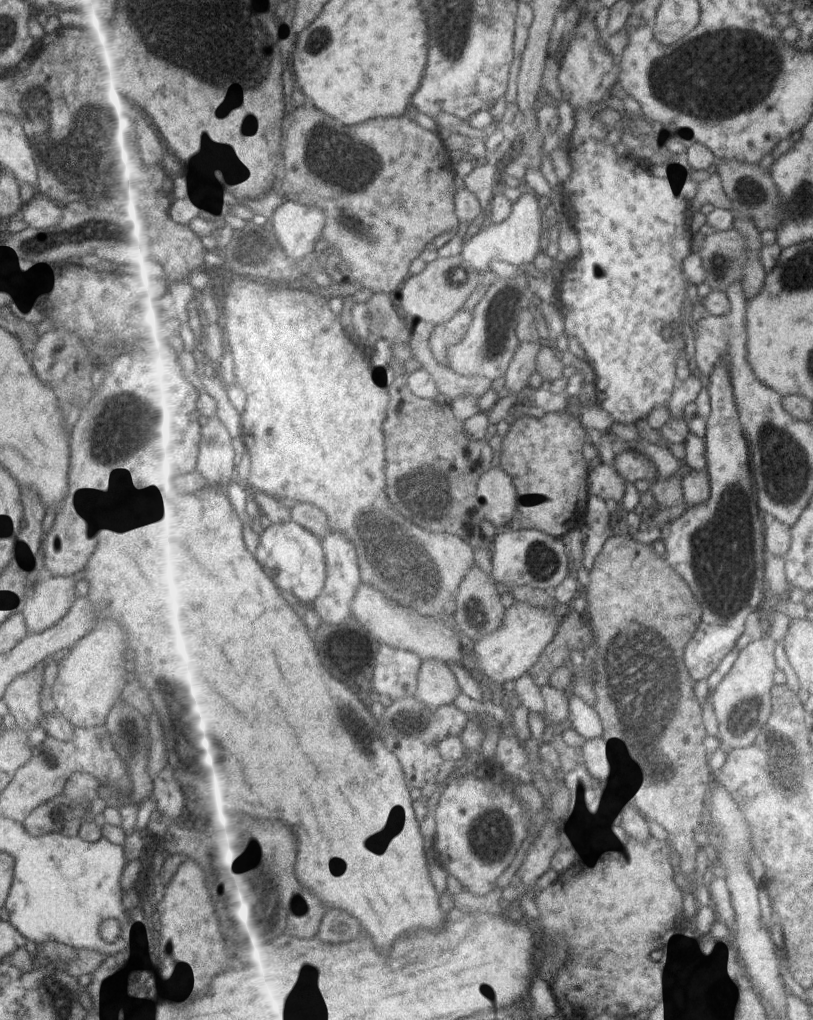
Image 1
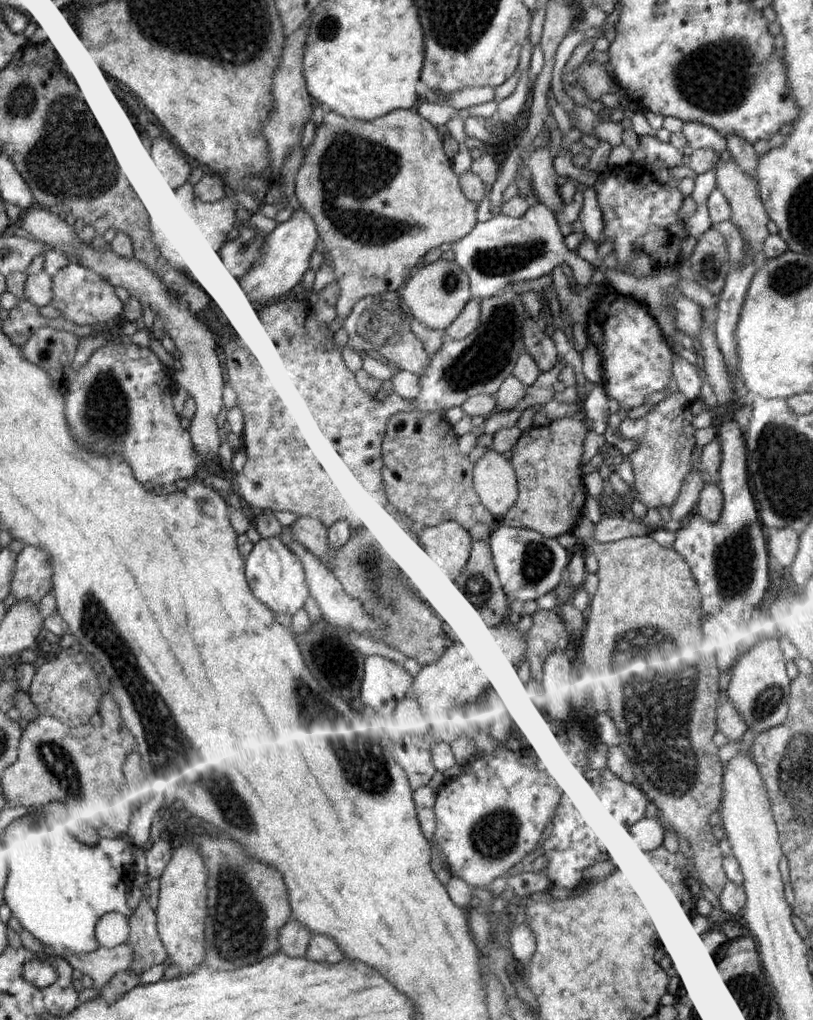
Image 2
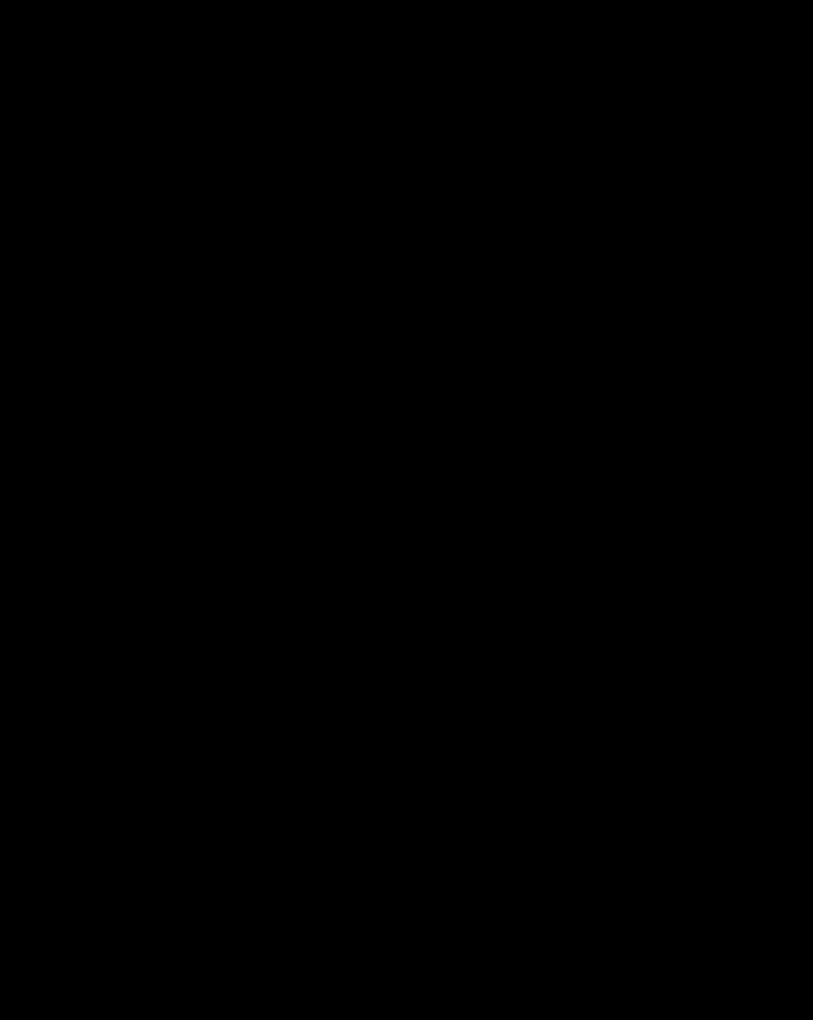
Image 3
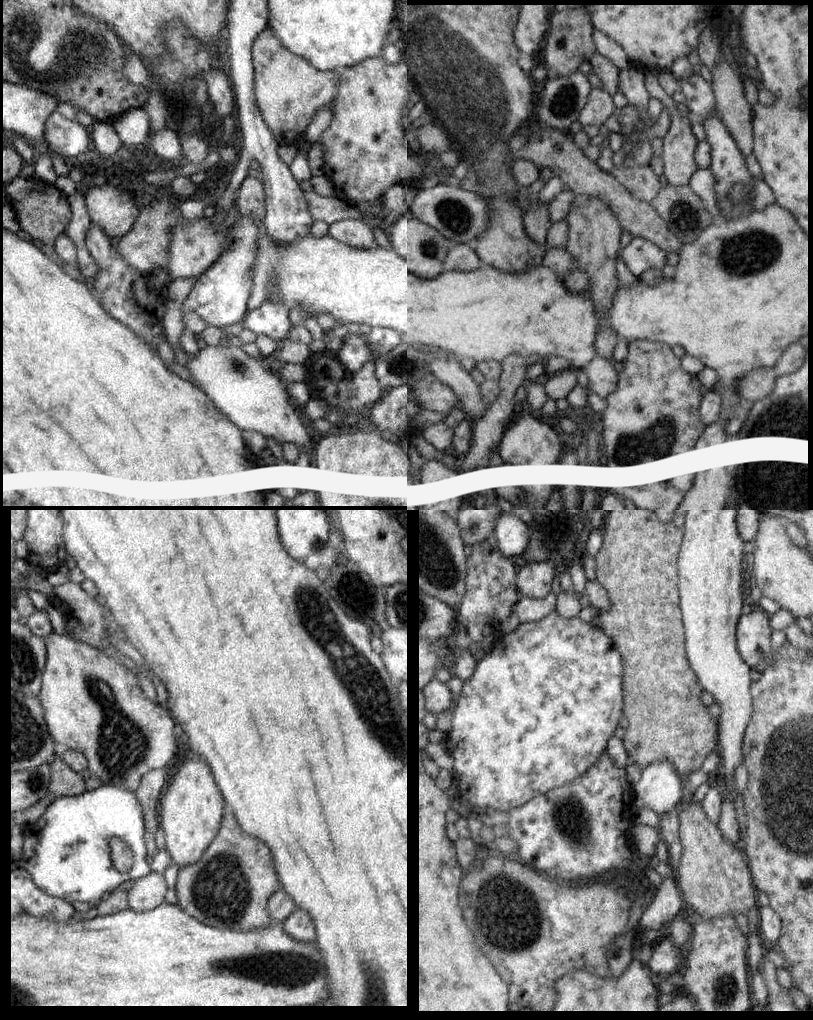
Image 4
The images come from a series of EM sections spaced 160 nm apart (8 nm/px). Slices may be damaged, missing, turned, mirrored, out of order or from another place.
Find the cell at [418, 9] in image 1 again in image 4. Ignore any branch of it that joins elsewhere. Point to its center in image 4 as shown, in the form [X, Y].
[331, 2]

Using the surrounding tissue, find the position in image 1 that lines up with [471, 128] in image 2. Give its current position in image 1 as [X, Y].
[461, 132]

